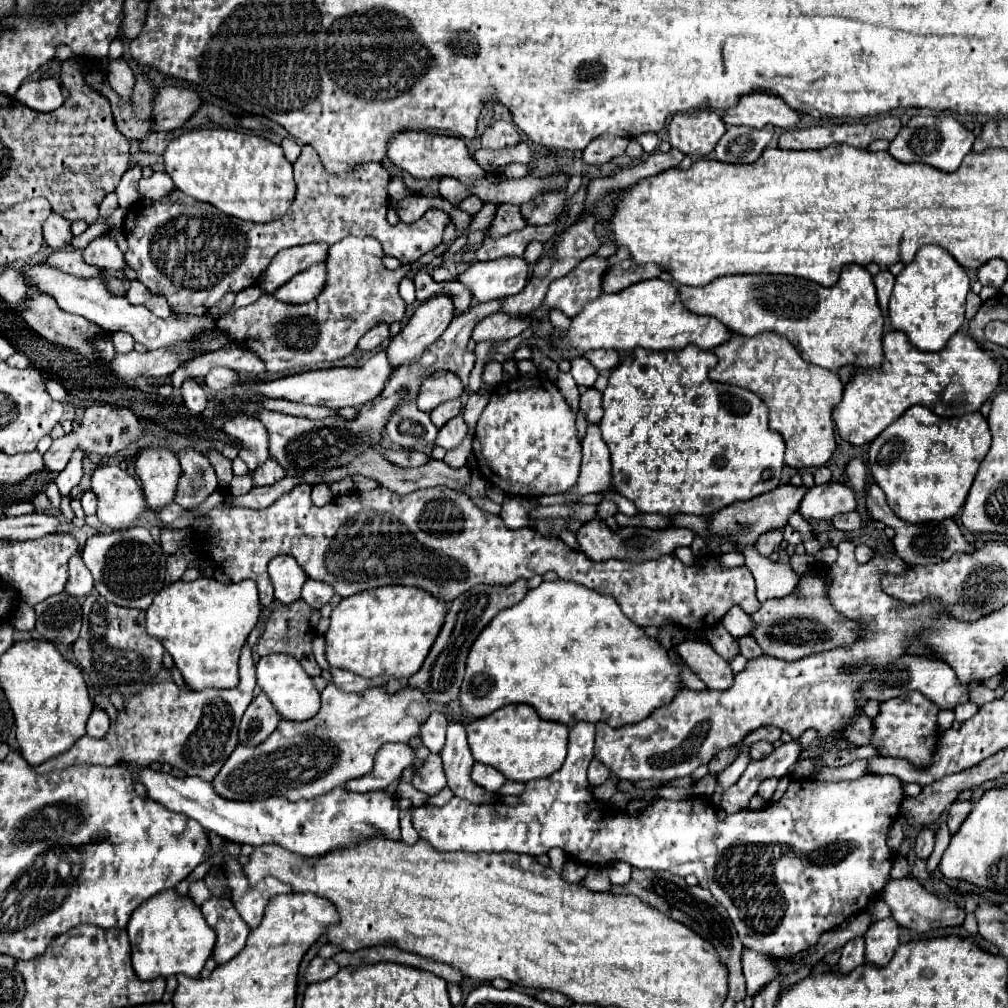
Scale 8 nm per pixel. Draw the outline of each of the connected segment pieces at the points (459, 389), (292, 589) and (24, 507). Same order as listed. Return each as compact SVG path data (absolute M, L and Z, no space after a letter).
M437 372L431 374L425 384L421 384L419 396L417 396L417 406L423 412L431 412L435 406L439 406L445 400L453 400L459 398L463 394L465 386L461 384L461 380L457 380L457 376L453 372Z
M277 556L269 562L269 576L275 586L275 598L283 604L301 600L301 586L307 574L291 556Z
M15 502L7 508L5 516L25 516L25 514L31 514L31 512L35 512L31 502Z

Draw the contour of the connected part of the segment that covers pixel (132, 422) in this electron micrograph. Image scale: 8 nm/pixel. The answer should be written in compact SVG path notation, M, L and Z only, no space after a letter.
M89 406L83 410L81 416L81 424L79 430L65 434L63 438L53 440L53 446L45 452L45 468L49 472L61 472L67 462L71 460L73 450L81 448L87 454L97 454L97 456L113 456L121 450L125 450L129 444L133 444L137 440L139 434L143 434L145 430L141 428L141 416L137 416L133 410L129 408L119 408L119 406Z

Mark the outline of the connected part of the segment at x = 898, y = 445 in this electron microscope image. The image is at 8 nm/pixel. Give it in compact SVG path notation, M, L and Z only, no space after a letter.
M911 406L901 418L897 418L891 426L887 426L885 432L881 432L881 434L871 442L871 446L869 446L869 466L871 466L871 472L873 472L875 482L879 484L879 488L881 488L881 490L885 492L885 496L887 496L889 508L891 508L901 520L911 522L911 524L943 522L945 518L953 518L953 516L959 512L959 508L963 506L963 502L965 502L965 498L967 498L967 492L969 492L969 488L971 488L971 484L973 484L973 478L975 478L975 474L977 474L977 468L979 468L981 460L985 458L985 454L989 452L989 448L991 448L991 432L989 432L987 420L981 416L981 412L971 412L971 414L965 414L965 416L961 416L961 418L949 418L949 420L945 420L945 418L937 418L937 414L929 412L925 406Z

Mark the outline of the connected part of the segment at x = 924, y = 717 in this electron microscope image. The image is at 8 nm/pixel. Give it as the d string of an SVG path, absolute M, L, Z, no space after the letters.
M903 694L879 704L879 714L873 718L873 738L871 744L877 748L879 756L889 758L903 758L913 762L913 766L931 766L933 764L933 750L939 738L939 724L937 724L937 704L929 702L923 694Z

